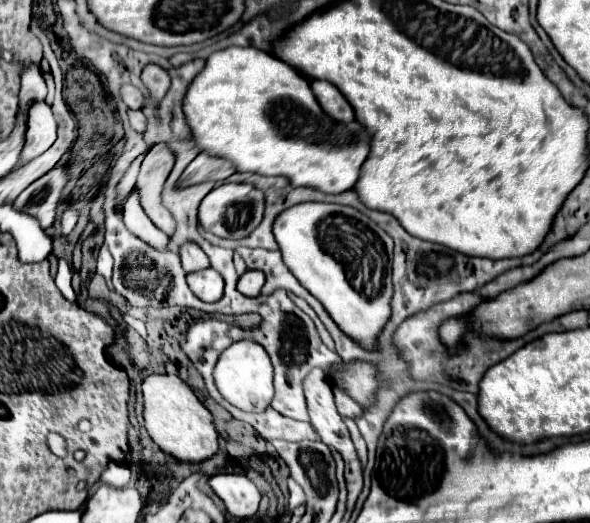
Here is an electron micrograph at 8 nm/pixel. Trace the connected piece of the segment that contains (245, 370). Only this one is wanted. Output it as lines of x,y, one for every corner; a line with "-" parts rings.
238,341
232,343
226,351
220,353
220,359
214,369
214,383
220,391
220,395
232,403
234,407
246,411
246,413
262,413
270,407
270,401
274,397
274,385
272,385
272,363
258,343
250,341

